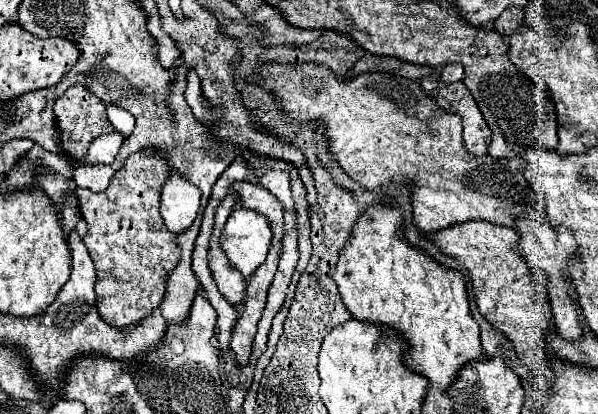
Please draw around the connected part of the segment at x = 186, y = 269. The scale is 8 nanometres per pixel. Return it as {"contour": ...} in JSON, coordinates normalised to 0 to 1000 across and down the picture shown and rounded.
{"contour":[[[324,543],[294,577],[304,606],[298,650],[281,679],[278,717],[271,722],[268,751],[278,780],[311,780],[318,766],[318,742],[331,708],[331,669],[321,655],[321,611],[324,611]]]}

